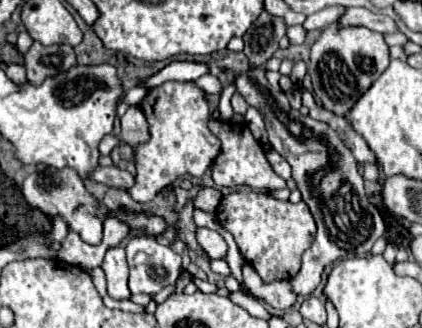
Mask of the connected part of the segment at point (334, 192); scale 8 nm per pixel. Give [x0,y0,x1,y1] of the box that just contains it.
[237,68,385,294]

